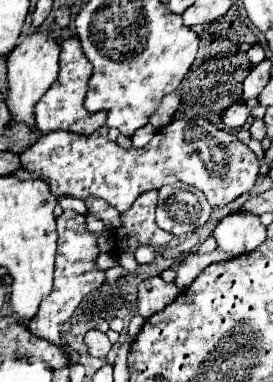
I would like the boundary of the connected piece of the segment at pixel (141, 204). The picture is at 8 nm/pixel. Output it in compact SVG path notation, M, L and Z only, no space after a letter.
M149 190L141 194L127 212L121 214L123 226L115 230L119 252L135 252L141 244L151 244L159 248L171 242L173 236L169 232L163 232L155 224L155 206L157 192Z

